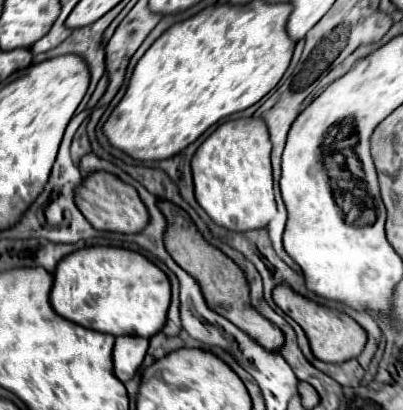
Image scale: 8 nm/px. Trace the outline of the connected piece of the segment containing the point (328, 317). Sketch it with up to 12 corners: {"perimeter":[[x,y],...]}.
{"perimeter":[[281,284],[273,300],[323,362],[365,348],[363,328]]}

